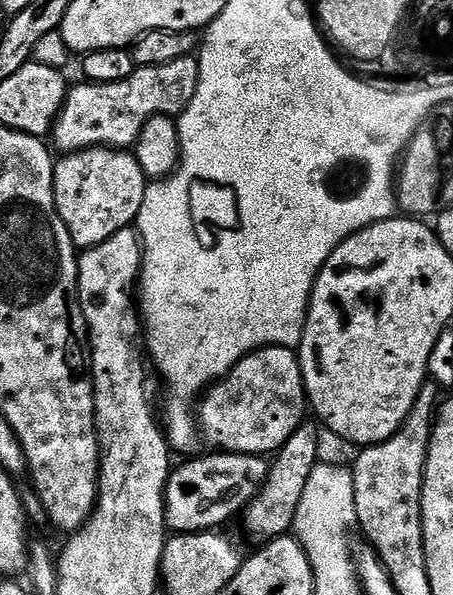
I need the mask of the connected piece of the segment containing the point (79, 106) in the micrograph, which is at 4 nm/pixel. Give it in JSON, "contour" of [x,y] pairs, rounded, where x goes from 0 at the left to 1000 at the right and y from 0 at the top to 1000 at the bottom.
{"contour":[[[430,94],[393,96],[364,109],[318,109],[302,114],[298,123],[278,133],[252,139],[225,139],[196,133],[179,134],[179,143],[161,141],[150,153],[150,165],[124,195],[119,225],[124,224],[121,249],[132,254],[166,254],[192,247],[243,245],[291,247],[309,235],[309,222],[318,218],[320,207],[349,190],[389,193],[406,178],[428,166],[428,153],[437,146],[442,106]]]}

